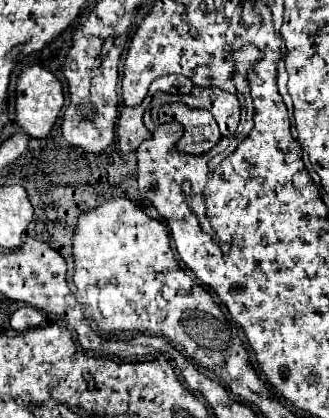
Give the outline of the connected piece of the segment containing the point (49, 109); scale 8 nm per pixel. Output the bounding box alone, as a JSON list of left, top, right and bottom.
[17,65,63,139]

